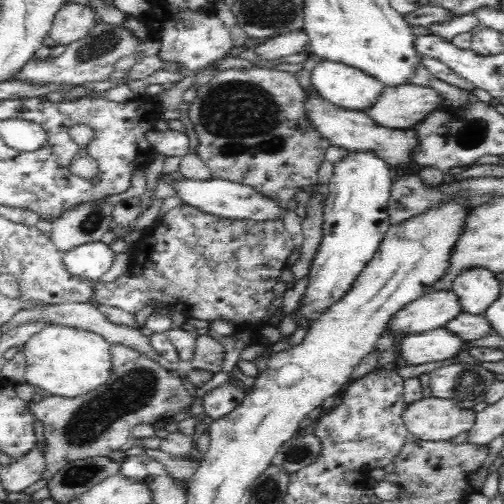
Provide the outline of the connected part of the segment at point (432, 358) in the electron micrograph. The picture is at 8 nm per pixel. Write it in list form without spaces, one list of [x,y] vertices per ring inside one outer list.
[[[441,327],[420,334],[408,334],[400,342],[398,353],[408,365],[440,362],[466,349],[465,340]]]

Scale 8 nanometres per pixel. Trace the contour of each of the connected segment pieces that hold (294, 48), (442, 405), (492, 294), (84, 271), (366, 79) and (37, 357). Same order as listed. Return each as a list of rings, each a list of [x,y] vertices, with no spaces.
[[[305,30],[294,31],[290,34],[269,38],[264,43],[256,45],[254,51],[260,58],[270,60],[291,54],[300,54],[300,52],[304,52],[304,48],[308,44],[310,44],[310,39]]]
[[[423,398],[407,405],[402,416],[407,431],[420,440],[450,441],[474,426],[476,412],[460,408],[453,400]]]
[[[482,265],[465,268],[451,283],[451,289],[462,301],[463,312],[471,314],[484,314],[503,289],[496,274]]]
[[[102,241],[77,245],[62,254],[65,269],[73,276],[98,281],[115,260],[110,246]]]
[[[321,60],[312,68],[311,82],[316,93],[333,106],[366,112],[376,104],[385,86],[365,72]]]
[[[50,324],[21,347],[26,355],[24,382],[41,388],[43,394],[74,398],[96,390],[108,382],[112,372],[111,344],[102,336],[78,328],[69,328],[62,324]]]

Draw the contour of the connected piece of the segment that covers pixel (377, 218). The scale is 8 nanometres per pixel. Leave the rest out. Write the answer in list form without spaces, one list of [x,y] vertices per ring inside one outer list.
[[[349,152],[334,164],[334,175],[328,184],[329,193],[323,202],[323,240],[309,269],[308,284],[296,315],[296,321],[305,318],[316,320],[325,308],[331,307],[354,282],[384,240],[384,234],[391,226],[388,213],[394,180],[389,166],[371,152]]]

